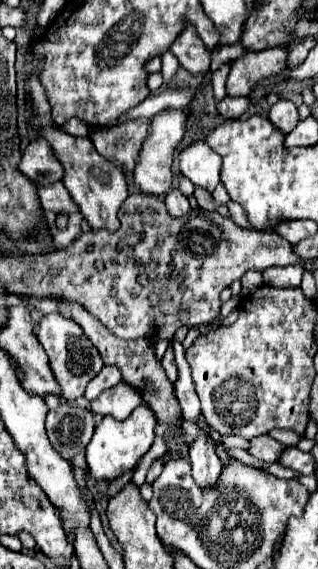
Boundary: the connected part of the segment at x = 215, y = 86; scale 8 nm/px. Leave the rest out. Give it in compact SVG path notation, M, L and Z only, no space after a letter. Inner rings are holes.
M226 62L216 72L212 72L212 90L214 90L216 102L220 102L226 96L226 78L228 78L228 72L230 72L230 64L232 62Z

